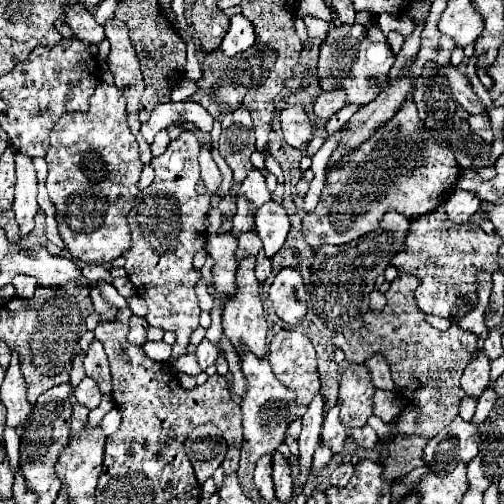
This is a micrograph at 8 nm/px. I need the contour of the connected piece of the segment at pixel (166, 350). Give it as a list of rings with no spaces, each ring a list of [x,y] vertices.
[[[162,341],[146,342],[144,344],[144,351],[154,361],[168,361],[168,357],[170,357],[170,345]]]

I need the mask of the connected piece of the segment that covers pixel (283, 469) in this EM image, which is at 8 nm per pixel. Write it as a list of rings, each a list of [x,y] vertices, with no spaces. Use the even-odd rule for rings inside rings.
[[[274,453],[272,457],[274,463],[274,489],[276,489],[276,499],[278,501],[290,501],[292,499],[292,471],[282,453]]]

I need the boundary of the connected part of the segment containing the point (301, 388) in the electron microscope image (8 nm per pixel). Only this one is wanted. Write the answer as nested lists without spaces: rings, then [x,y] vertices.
[[[282,329],[270,341],[268,361],[272,365],[274,375],[282,381],[282,385],[286,385],[288,389],[292,389],[296,393],[296,401],[300,405],[308,405],[308,401],[312,401],[312,395],[316,395],[320,389],[320,379],[316,373],[316,353],[314,353],[312,341],[298,331],[284,331]]]

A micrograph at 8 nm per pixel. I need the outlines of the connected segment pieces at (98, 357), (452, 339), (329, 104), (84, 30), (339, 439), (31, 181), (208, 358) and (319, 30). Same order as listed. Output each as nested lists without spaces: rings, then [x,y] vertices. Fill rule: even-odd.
[[[94,339],[84,355],[84,369],[86,375],[92,377],[102,393],[110,393],[112,391],[112,379],[110,379],[110,365],[104,353],[104,347],[98,339]]]
[[[396,277],[386,293],[388,303],[384,309],[368,311],[364,315],[362,329],[338,333],[334,337],[334,345],[344,351],[350,363],[364,363],[368,361],[368,357],[380,353],[390,365],[396,391],[406,397],[408,405],[416,407],[422,413],[414,435],[398,435],[388,449],[380,451],[380,465],[386,481],[396,481],[416,467],[426,467],[422,461],[422,449],[436,433],[440,433],[452,421],[452,417],[458,415],[458,405],[464,399],[464,391],[460,389],[460,377],[478,341],[476,335],[466,333],[456,325],[472,307],[462,309],[460,315],[452,319],[448,331],[438,331],[428,325],[424,321],[426,315],[418,309],[414,299],[414,289],[418,285],[420,281],[416,277]]]
[[[334,89],[330,93],[320,93],[314,101],[314,115],[318,119],[330,119],[336,111],[340,111],[346,103],[346,93],[342,89]]]
[[[80,1],[66,7],[64,13],[66,13],[64,21],[70,25],[70,29],[74,31],[74,35],[78,39],[94,43],[94,45],[98,45],[104,39],[104,27],[100,27],[96,23],[94,15],[88,9],[84,9],[84,5],[80,5]]]
[[[340,405],[328,409],[328,413],[324,417],[324,429],[322,429],[322,443],[326,443],[334,455],[342,451],[344,441],[348,437],[346,427],[338,419],[338,413],[340,413]]]
[[[20,151],[16,155],[16,199],[12,205],[12,211],[16,215],[18,227],[22,235],[28,235],[34,229],[34,217],[38,213],[38,203],[36,203],[36,193],[38,193],[38,183],[36,183],[36,171],[32,165],[32,159],[28,155],[22,155]]]
[[[202,339],[202,343],[198,345],[198,351],[196,351],[196,357],[198,357],[198,363],[202,367],[202,371],[210,365],[216,363],[218,359],[218,347],[214,343],[210,343],[208,339]]]
[[[304,17],[304,23],[308,27],[308,37],[312,39],[324,39],[326,33],[328,33],[328,23],[322,21],[322,19],[316,19],[316,17]]]

